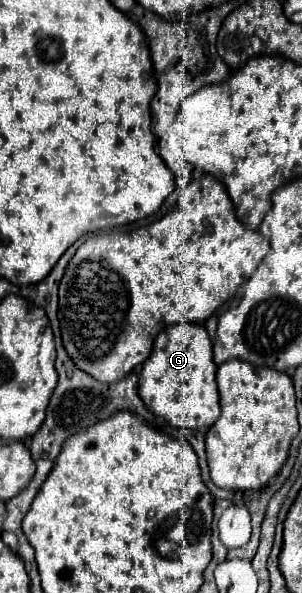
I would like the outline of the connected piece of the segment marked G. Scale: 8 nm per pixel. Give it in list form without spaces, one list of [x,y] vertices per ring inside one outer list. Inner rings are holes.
[[[180,323],[180,325],[168,325],[164,331],[158,333],[152,355],[146,359],[142,373],[140,373],[140,387],[138,393],[146,405],[148,411],[154,415],[164,417],[168,423],[192,431],[206,433],[210,425],[216,423],[220,417],[220,397],[218,397],[218,385],[216,385],[216,363],[212,361],[212,341],[208,339],[204,325],[192,325],[192,323]]]

